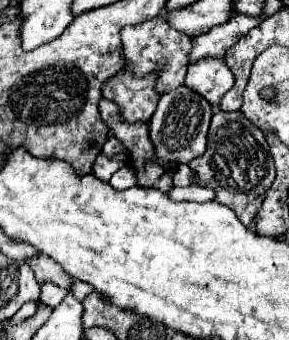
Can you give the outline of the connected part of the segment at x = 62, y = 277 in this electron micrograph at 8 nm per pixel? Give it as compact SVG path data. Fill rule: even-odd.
M39 254L39 256L35 256L35 258L31 258L31 260L27 260L27 264L31 266L31 270L35 272L35 278L37 278L37 282L45 282L45 280L49 280L49 282L55 282L57 286L61 286L61 288L69 288L71 286L71 276L67 276L67 272L63 272L63 268L59 268L59 264L55 264L55 260L51 260L49 256L43 256L43 254Z

